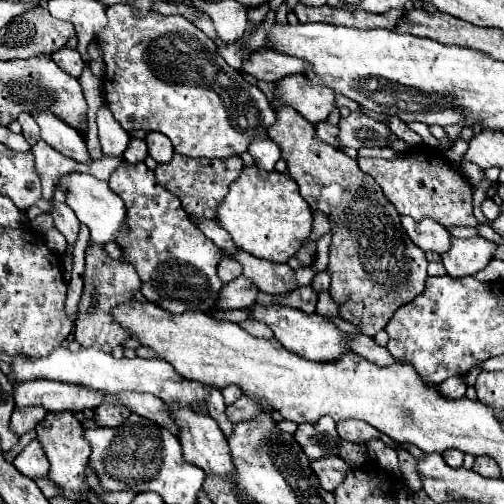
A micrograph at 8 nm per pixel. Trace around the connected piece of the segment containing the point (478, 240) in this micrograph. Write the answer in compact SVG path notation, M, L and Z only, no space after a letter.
M478 235L470 239L452 237L450 251L442 253L442 263L450 277L466 277L484 269L494 255L496 245Z

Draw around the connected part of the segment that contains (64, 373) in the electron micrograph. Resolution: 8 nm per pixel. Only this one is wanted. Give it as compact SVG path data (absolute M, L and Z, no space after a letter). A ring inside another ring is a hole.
M58 347L52 351L52 355L36 359L36 357L26 357L26 355L14 355L10 361L10 377L14 379L14 385L30 379L54 379L54 381L64 381L64 383L80 383L92 389L100 391L142 391L142 393L152 393L160 397L164 403L180 403L180 405L194 405L200 403L208 397L208 387L200 383L192 383L184 377L180 377L174 367L168 361L162 359L116 359L112 353L104 353L102 349L96 347L80 347L78 351L70 351L68 347Z

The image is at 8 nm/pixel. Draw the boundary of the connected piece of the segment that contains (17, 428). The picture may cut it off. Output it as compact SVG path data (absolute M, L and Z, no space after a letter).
M34 405L34 407L22 407L22 409L16 409L12 413L12 419L10 419L10 427L16 435L24 435L26 431L30 431L32 427L36 427L40 421L44 421L44 417L48 415L48 411L40 405Z

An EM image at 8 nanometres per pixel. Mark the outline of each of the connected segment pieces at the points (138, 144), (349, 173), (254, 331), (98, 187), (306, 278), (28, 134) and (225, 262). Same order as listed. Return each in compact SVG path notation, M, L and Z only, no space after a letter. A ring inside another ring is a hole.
M130 139L128 149L124 151L122 159L128 161L128 163L138 163L138 161L144 161L146 157L148 157L146 141L144 141L144 139Z
M278 105L276 107L276 123L268 127L268 137L278 143L282 149L282 159L288 163L288 175L298 183L300 195L308 201L312 211L320 211L330 219L330 233L332 243L328 251L328 273L331 275L329 294L342 309L342 319L354 323L360 327L364 335L374 337L380 329L386 327L390 317L398 307L412 301L416 295L424 291L426 281L426 257L424 251L420 251L408 235L404 235L404 229L400 225L400 215L394 209L394 205L384 197L380 191L380 185L366 173L360 171L356 159L348 157L342 149L334 149L332 145L324 143L316 135L316 127L308 123L296 109L290 105Z
M248 318L246 321L240 321L238 325L254 337L264 339L274 338L272 330L265 323L262 323L262 321L256 321L256 319Z
M72 173L72 175L66 175L58 181L60 187L66 189L66 203L74 209L76 217L80 223L88 225L90 229L90 241L94 243L110 243L110 241L116 241L118 233L122 233L126 227L124 219L126 219L126 205L120 197L116 197L116 193L110 191L108 183L106 181L100 181L96 179L94 175L90 173Z
M300 267L300 269L296 271L294 281L296 281L298 287L306 287L306 285L312 283L312 277L314 277L314 267Z
M20 115L18 123L22 125L22 135L26 137L26 141L34 145L40 139L40 127L36 125L36 121L30 115Z
M224 255L224 257L220 259L220 265L218 265L218 277L220 277L222 283L234 281L240 273L242 273L242 271L240 271L240 263L236 263L236 259L232 259L232 257L228 257L228 255Z

